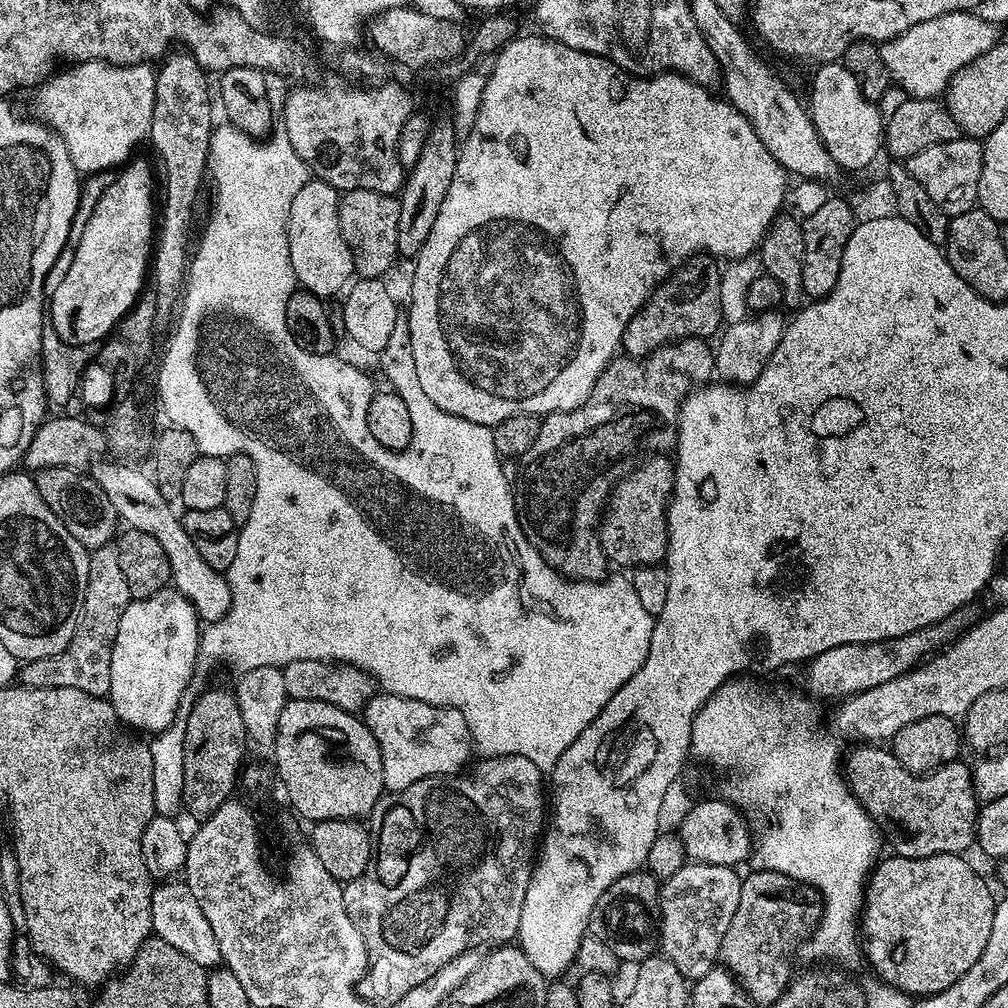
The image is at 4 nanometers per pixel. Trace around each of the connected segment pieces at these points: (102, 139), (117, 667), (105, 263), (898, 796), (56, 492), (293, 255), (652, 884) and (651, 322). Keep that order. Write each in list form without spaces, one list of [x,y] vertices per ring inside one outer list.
[[[87,60],[70,70],[53,75],[35,89],[35,115],[66,142],[77,172],[95,174],[119,169],[133,155],[131,152],[149,139],[157,69],[151,63],[107,64]]]
[[[169,586],[163,592],[155,592],[153,596],[133,599],[132,603],[126,606],[126,610],[122,614],[122,622],[118,622],[118,638],[114,638],[114,654],[110,654],[110,690],[107,695],[107,699],[111,700],[122,723],[133,730],[139,730],[141,733],[148,732],[147,734],[167,732],[175,725],[172,723],[176,720],[176,711],[180,708],[180,699],[183,698],[184,691],[187,690],[188,683],[192,680],[192,671],[196,668],[196,656],[198,660],[198,653],[201,651],[201,635],[202,621],[200,617],[197,616],[192,603],[181,592],[176,591],[175,587]]]
[[[133,159],[131,162],[125,163],[123,167],[115,173],[114,179],[110,182],[110,186],[102,194],[102,198],[98,198],[98,206],[94,206],[94,214],[84,223],[83,228],[79,229],[78,235],[75,237],[76,253],[74,254],[74,263],[70,265],[70,271],[66,273],[66,278],[62,278],[62,282],[58,282],[56,288],[51,289],[50,292],[50,321],[53,328],[58,332],[66,343],[70,344],[84,344],[94,342],[95,340],[103,341],[109,335],[108,331],[115,329],[119,325],[120,320],[140,300],[142,291],[140,287],[146,284],[146,277],[150,272],[150,257],[153,255],[154,249],[154,221],[158,216],[158,180],[155,176],[152,177],[152,168],[144,160]]]
[[[878,744],[858,746],[845,757],[845,780],[862,807],[883,830],[895,855],[906,858],[926,858],[934,854],[950,853],[960,855],[975,842],[980,798],[976,794],[975,777],[970,766],[968,768],[962,760],[955,760],[930,773],[917,774],[906,770],[887,747]]]
[[[44,468],[35,473],[34,479],[38,494],[42,494],[42,502],[54,510],[66,530],[70,530],[70,534],[74,534],[74,538],[78,538],[84,548],[100,548],[117,535],[118,517],[114,506],[110,506],[110,498],[106,498],[102,486],[98,486],[91,475],[74,468]]]
[[[312,178],[302,190],[298,190],[298,194],[294,194],[294,202],[290,202],[288,211],[290,266],[294,266],[297,285],[321,298],[339,297],[354,276],[352,251],[346,246],[346,238],[342,238],[338,222],[340,198],[341,193],[335,188]]]
[[[647,870],[631,872],[618,878],[618,882],[598,898],[588,920],[588,932],[610,946],[621,962],[639,962],[657,951],[660,885],[661,881]]]
[[[704,254],[688,261],[682,275],[673,275],[652,291],[652,296],[630,318],[620,339],[621,349],[634,357],[649,356],[663,344],[674,340],[685,340],[687,336],[712,338],[721,331],[725,318],[721,303],[721,265],[713,257]]]

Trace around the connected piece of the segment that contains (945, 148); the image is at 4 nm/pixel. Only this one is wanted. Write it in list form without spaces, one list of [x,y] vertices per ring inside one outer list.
[[[961,138],[918,150],[918,154],[906,161],[906,166],[910,174],[918,178],[918,183],[926,190],[926,194],[930,194],[930,198],[934,198],[934,202],[951,218],[977,207],[978,182],[983,161],[983,143],[976,138]]]

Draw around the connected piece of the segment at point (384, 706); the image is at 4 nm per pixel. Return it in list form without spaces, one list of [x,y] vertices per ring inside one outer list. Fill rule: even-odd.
[[[377,694],[362,709],[364,725],[374,734],[382,750],[382,778],[385,789],[389,792],[401,792],[406,786],[414,786],[422,778],[431,776],[454,776],[471,756],[474,756],[472,735],[466,726],[466,718],[458,710],[450,707],[439,708],[426,702],[418,702],[414,698]]]

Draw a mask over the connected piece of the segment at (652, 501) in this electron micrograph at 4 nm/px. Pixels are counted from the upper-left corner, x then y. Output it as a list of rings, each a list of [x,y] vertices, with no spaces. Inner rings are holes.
[[[656,455],[660,456],[629,471],[617,483],[602,512],[600,545],[609,561],[621,564],[625,570],[661,563],[668,555],[668,501],[672,499],[676,469],[673,461],[664,457],[667,455]]]

